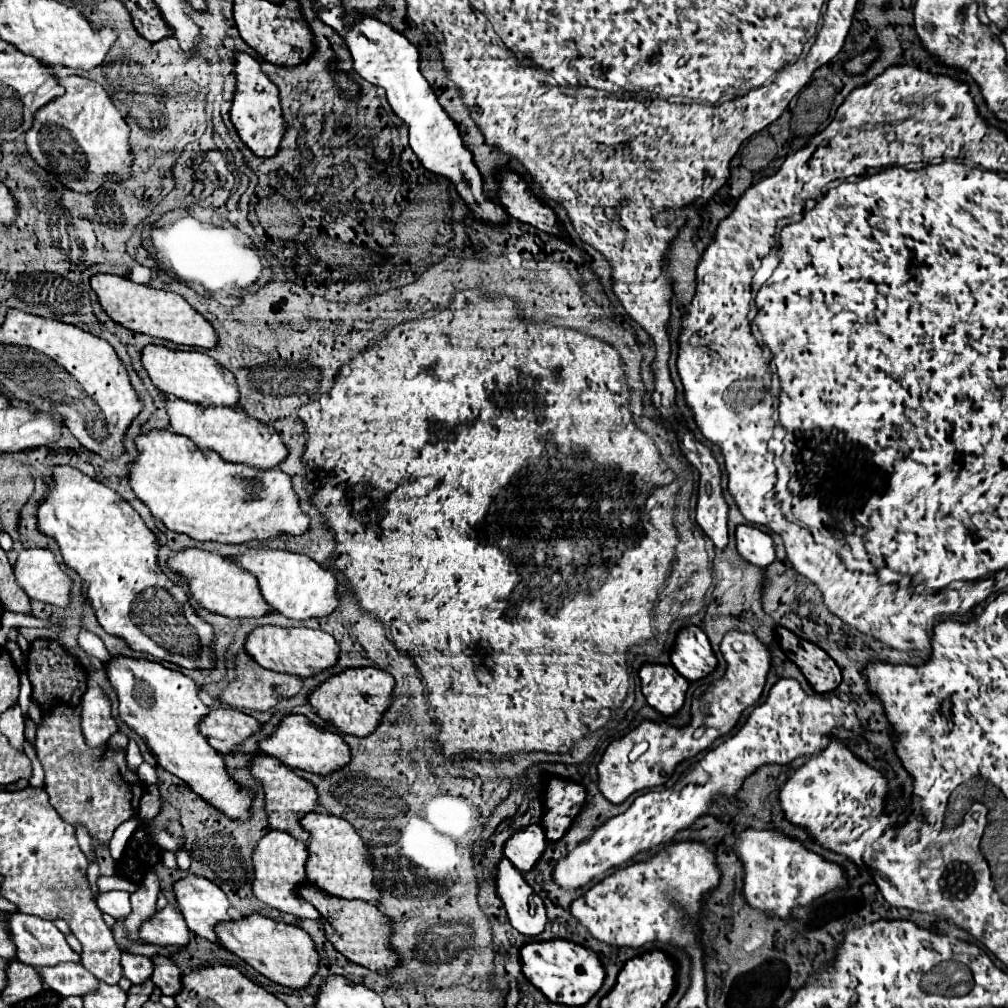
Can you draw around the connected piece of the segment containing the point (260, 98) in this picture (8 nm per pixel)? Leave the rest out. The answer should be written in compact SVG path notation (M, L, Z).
M237 53L235 55L235 77L237 77L237 93L233 97L233 109L231 109L231 121L241 137L241 141L257 155L257 157L273 157L279 151L283 133L287 129L287 123L283 119L281 101L279 101L279 89L277 85L261 71L259 59Z

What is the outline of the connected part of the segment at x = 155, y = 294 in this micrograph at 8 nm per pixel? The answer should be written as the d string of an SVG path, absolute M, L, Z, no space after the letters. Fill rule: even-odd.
M95 275L91 279L91 287L97 293L99 303L103 305L107 315L115 323L119 323L131 331L167 339L177 345L191 345L191 347L203 347L203 349L211 349L217 345L217 333L211 327L211 323L203 315L199 315L177 293L167 293L167 291L153 289L147 285L137 285L119 275Z

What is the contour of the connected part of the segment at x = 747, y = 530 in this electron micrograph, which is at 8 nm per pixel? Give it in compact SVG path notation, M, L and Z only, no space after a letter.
M739 525L735 531L737 537L737 549L739 553L753 565L767 567L775 561L775 545L769 533L751 527L751 525Z

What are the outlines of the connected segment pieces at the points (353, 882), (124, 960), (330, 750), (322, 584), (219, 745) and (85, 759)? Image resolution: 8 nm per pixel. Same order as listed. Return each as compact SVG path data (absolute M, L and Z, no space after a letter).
M323 813L305 815L301 819L301 825L311 833L307 859L309 881L335 897L379 903L379 889L375 887L373 879L373 853L369 851L361 835L355 831L355 827L341 817Z
M123 953L121 957L121 967L123 967L123 975L133 983L139 985L143 981L147 981L151 977L151 959L143 957L143 955L131 955L131 953Z
M305 715L285 717L279 723L277 731L269 739L261 741L261 751L275 757L275 759L279 759L283 765L287 765L291 769L303 769L303 771L317 773L317 775L335 773L351 761L351 749L345 743L343 735L321 729L319 725L309 721Z
M247 549L235 561L257 577L265 601L275 611L283 613L289 619L299 621L299 619L311 619L311 617L327 617L331 611L335 611L339 607L337 577L329 569L317 565L313 559L309 559L301 553Z
M233 707L213 709L199 723L199 731L207 737L209 745L221 751L223 755L233 753L237 745L241 745L259 729L261 729L261 723L255 717Z
M59 705L59 709L43 713L35 737L37 759L45 769L45 791L57 813L73 827L83 825L97 845L107 845L113 831L123 821L139 815L139 801L145 783L139 779L137 771L127 767L125 749L107 749L107 745L91 749L79 729L79 717L81 705L79 709Z

